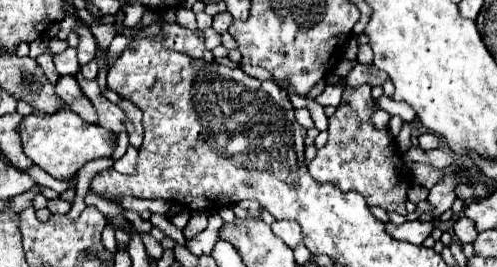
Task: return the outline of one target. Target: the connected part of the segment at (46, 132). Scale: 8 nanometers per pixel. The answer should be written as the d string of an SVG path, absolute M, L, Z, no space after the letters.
M59 109L57 113L49 117L39 117L39 115L27 115L17 127L17 133L23 143L23 153L41 169L45 169L51 177L67 181L77 171L99 157L111 157L113 155L113 145L115 145L115 135L99 125L85 123L75 115L71 109Z

